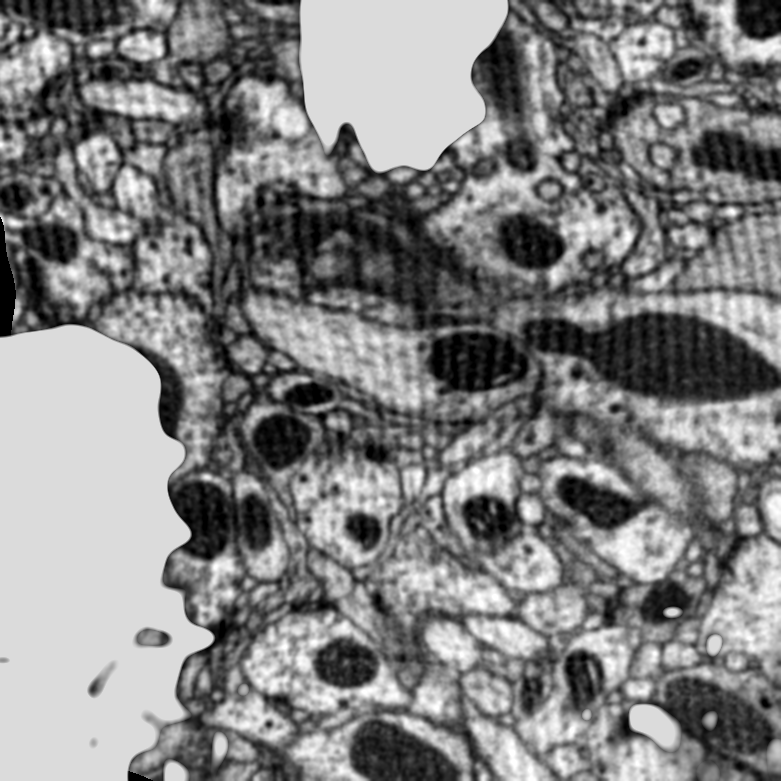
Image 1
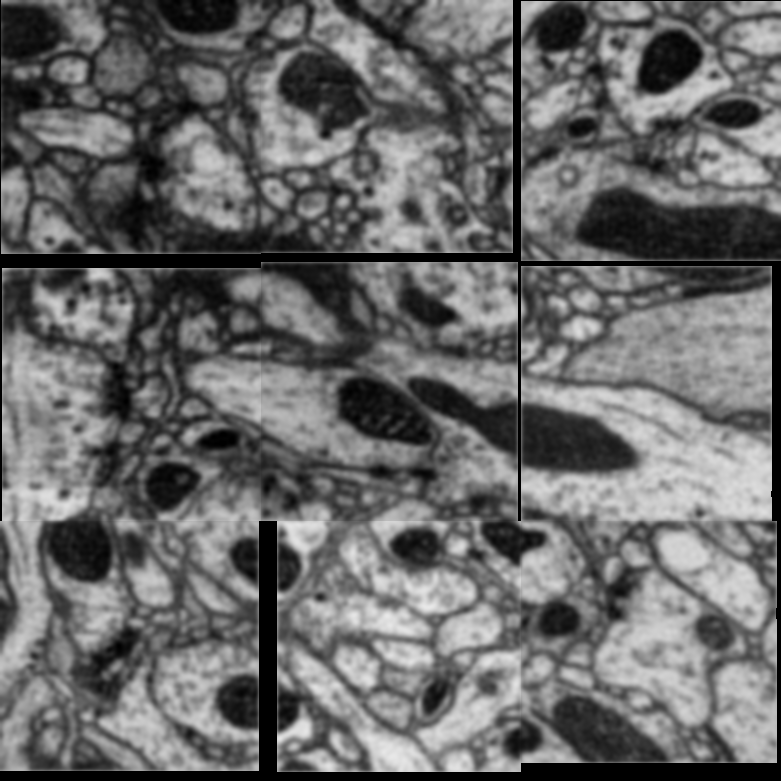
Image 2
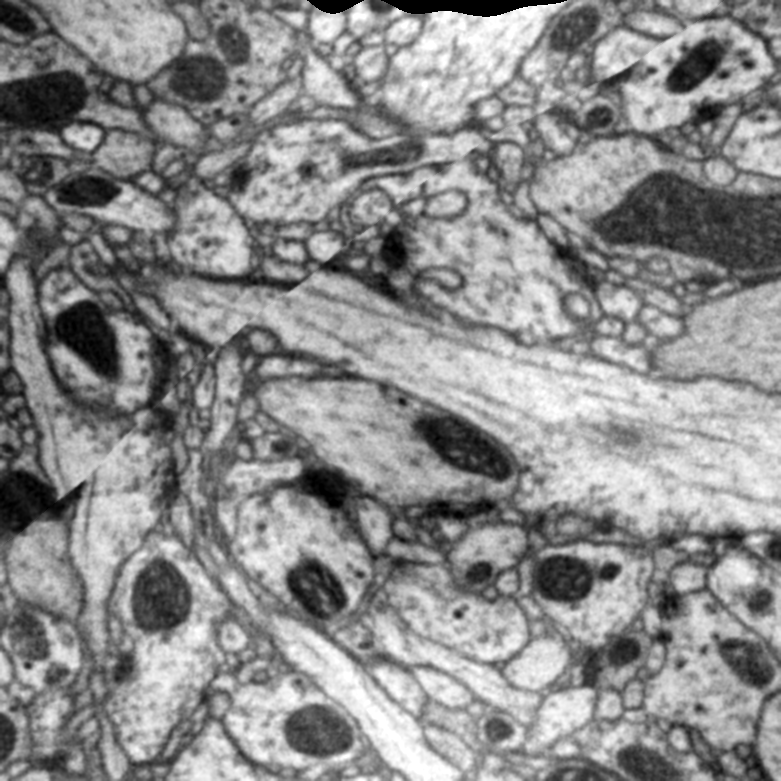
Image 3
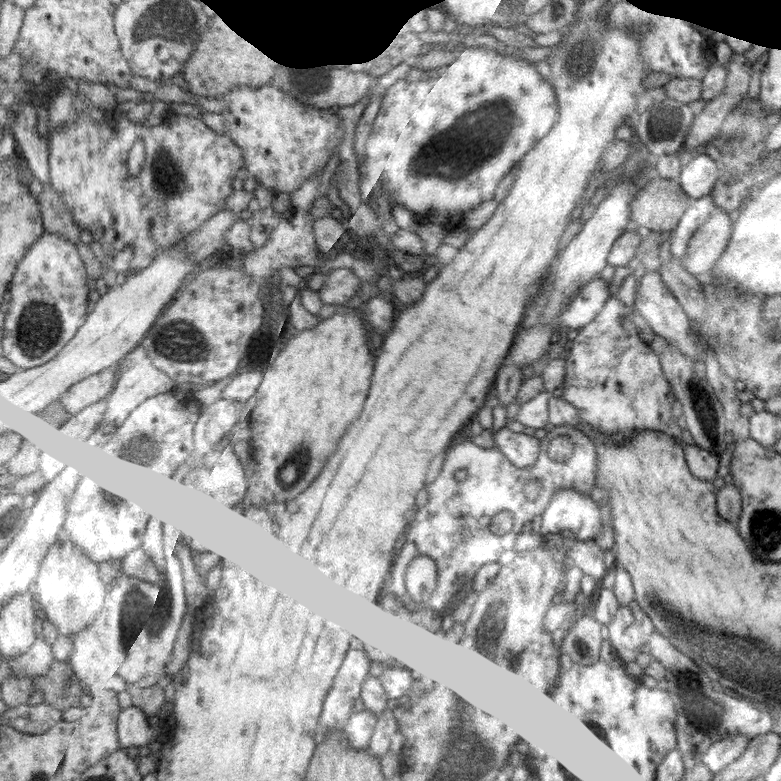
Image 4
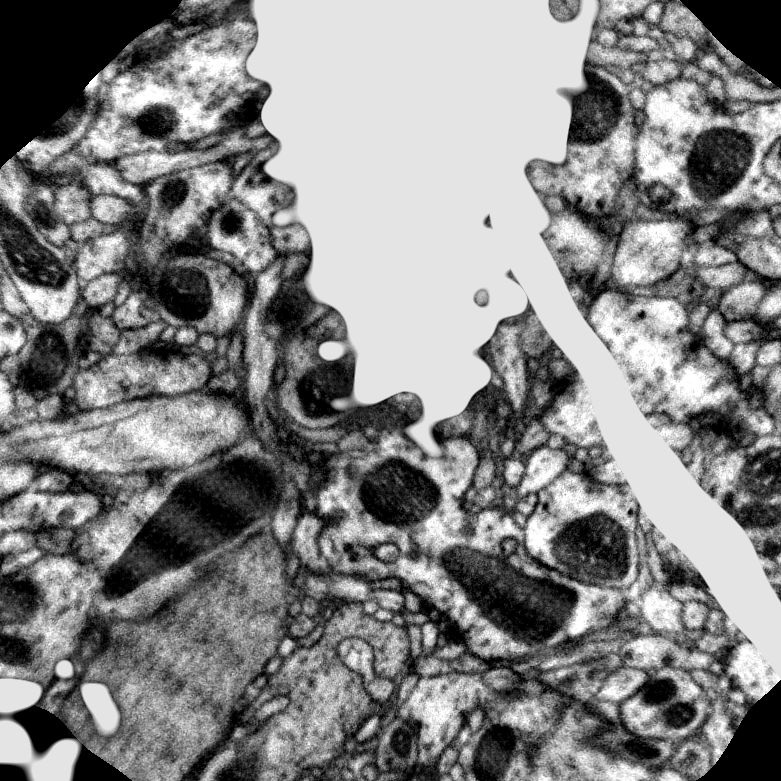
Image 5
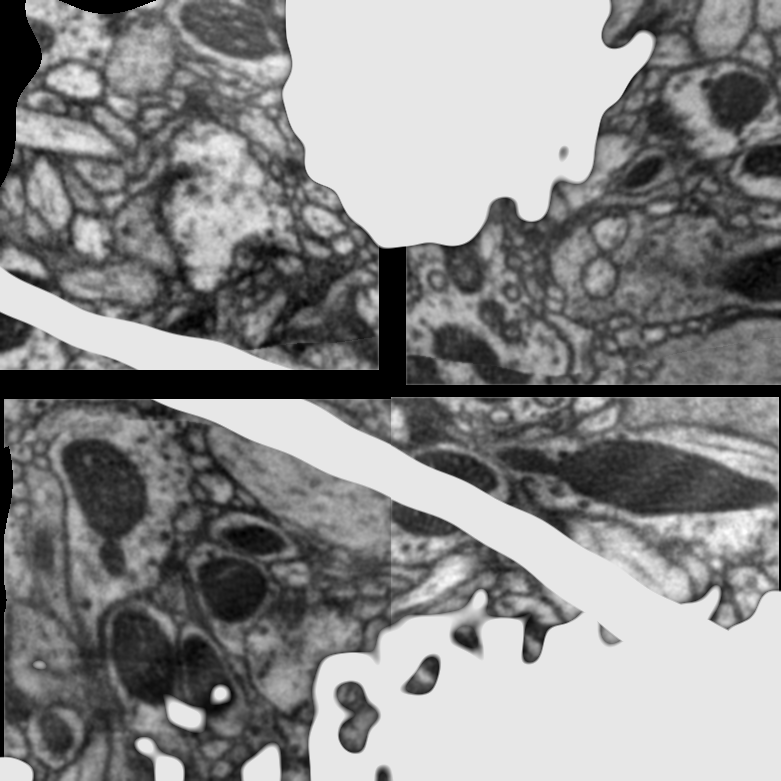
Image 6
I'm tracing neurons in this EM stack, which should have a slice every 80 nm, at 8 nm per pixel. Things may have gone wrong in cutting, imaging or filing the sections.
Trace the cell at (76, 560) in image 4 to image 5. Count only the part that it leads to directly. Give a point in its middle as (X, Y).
(101, 291)

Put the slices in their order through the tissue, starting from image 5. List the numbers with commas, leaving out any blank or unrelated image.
5, 6, 1, 2, 3, 4

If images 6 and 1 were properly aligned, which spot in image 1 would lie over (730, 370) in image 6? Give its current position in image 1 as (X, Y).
(771, 249)

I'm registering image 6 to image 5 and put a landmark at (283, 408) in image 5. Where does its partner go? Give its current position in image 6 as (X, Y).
(503, 493)

